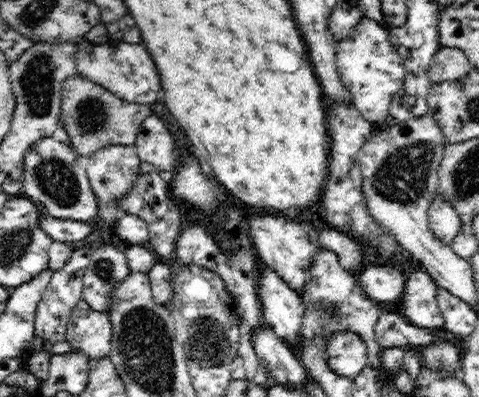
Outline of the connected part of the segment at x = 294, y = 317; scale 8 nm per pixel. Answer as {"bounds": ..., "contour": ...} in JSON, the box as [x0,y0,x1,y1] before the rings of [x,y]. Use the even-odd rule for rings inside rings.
{"bounds":[257,264,305,350],"contour":[[[259,264],[259,271],[257,288],[263,323],[295,350],[300,345],[299,329],[305,313],[301,294],[291,289],[274,269]]]}

